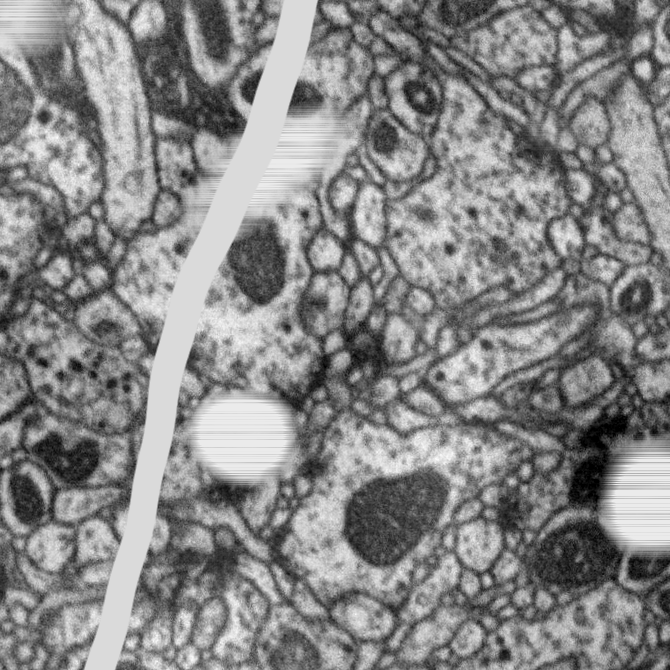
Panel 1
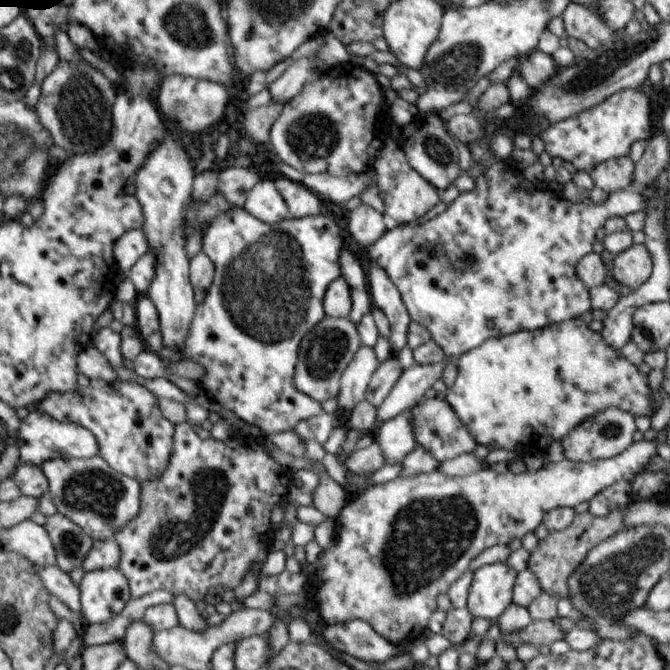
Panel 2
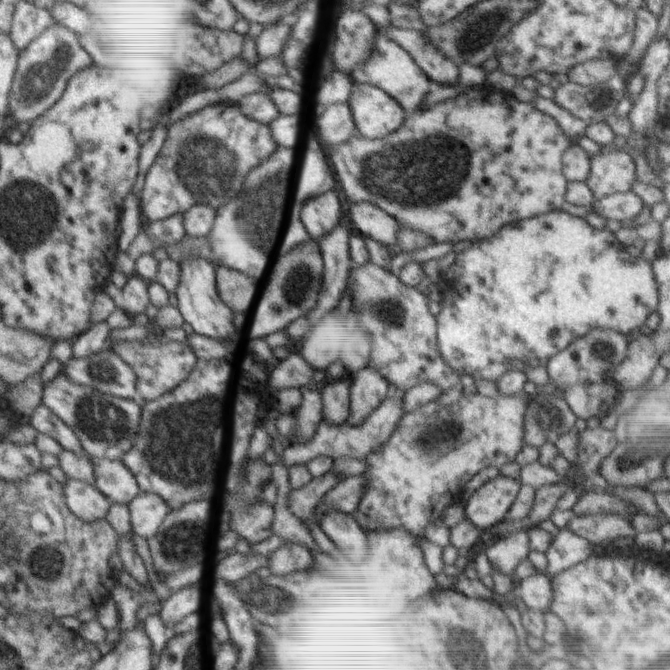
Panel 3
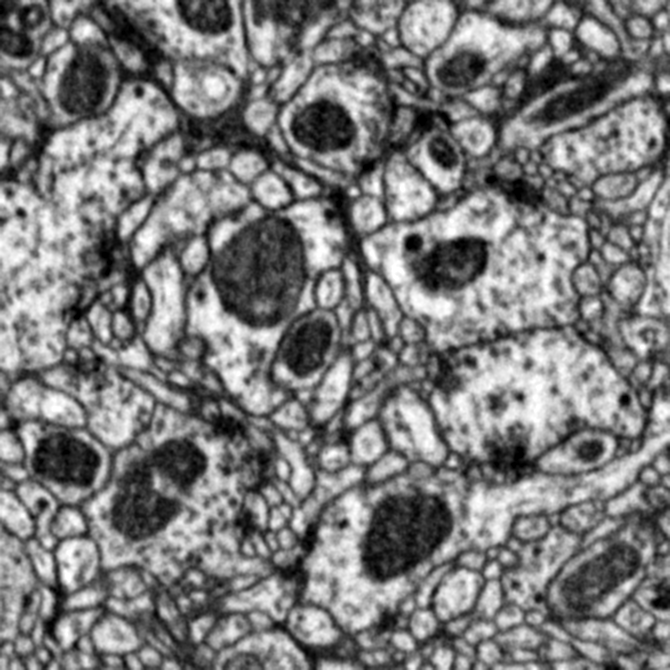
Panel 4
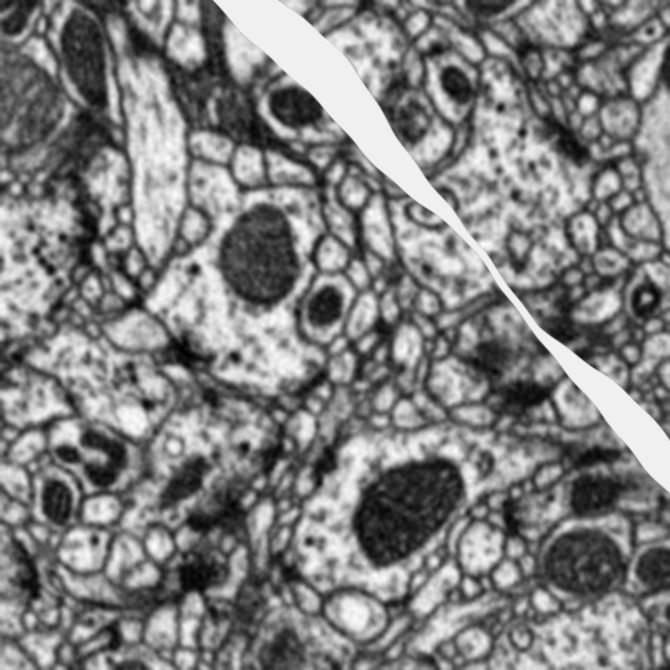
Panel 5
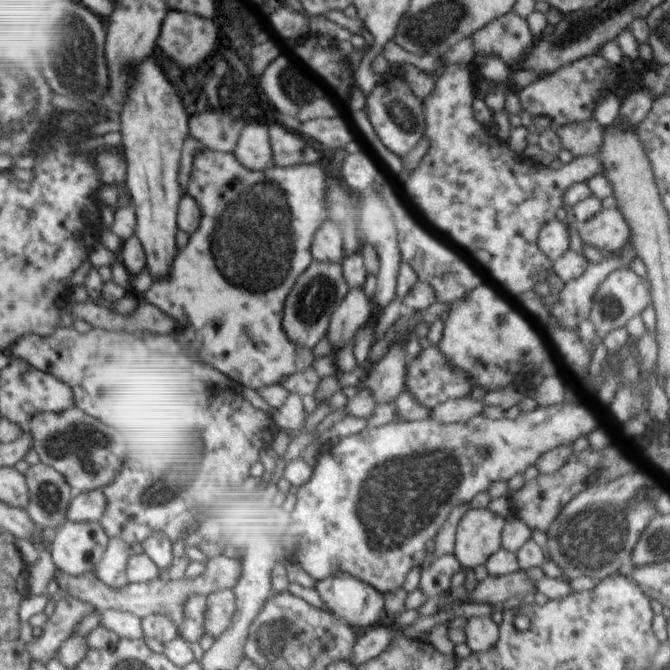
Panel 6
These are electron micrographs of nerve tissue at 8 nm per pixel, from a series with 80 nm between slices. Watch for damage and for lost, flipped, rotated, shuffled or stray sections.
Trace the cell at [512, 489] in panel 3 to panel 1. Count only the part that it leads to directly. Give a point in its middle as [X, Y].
[479, 543]

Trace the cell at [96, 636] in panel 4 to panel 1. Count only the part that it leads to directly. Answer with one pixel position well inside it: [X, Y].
[96, 543]

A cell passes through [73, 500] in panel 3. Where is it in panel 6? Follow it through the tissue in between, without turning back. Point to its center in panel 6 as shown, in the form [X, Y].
[9, 486]

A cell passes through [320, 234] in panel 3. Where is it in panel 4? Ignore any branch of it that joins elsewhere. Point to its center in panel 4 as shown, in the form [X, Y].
[330, 290]

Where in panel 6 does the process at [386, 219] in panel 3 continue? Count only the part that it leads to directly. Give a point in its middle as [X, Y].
[376, 222]

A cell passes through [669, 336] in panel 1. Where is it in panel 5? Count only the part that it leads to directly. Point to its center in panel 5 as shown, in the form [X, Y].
[658, 346]

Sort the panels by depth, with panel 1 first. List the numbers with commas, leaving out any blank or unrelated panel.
1, 5, 6, 2, 4, 3

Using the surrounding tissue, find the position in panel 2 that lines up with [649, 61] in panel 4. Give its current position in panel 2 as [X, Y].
[639, 46]

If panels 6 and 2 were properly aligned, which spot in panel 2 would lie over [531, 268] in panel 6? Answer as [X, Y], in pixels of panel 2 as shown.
[565, 297]

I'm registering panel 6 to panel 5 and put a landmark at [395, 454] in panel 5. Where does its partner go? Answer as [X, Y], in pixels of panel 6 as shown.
[380, 450]

